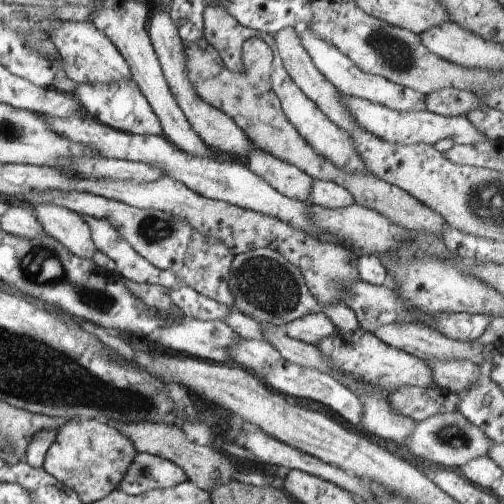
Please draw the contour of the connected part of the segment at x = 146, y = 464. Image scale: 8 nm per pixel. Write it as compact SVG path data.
M136 453L118 490L138 496L152 489L172 488L188 478L171 460L148 453Z

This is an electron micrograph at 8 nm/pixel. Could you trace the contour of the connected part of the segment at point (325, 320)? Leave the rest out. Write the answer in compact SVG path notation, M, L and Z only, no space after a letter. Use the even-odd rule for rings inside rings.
M324 312L301 316L298 320L285 324L283 329L290 338L316 346L320 340L332 336L337 331L334 322Z

